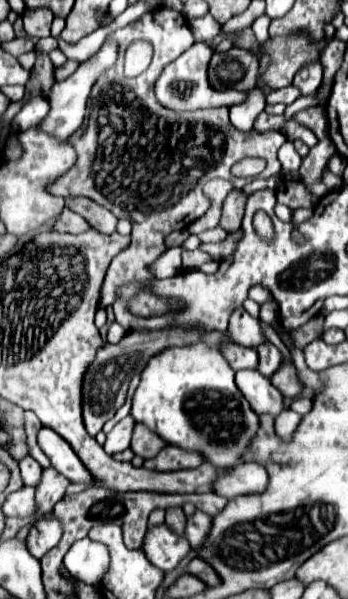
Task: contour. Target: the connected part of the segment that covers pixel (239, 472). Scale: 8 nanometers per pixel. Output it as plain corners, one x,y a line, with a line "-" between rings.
244,463
242,467
234,467
230,475
222,475
222,479
218,479
218,495
226,495
228,499
264,493
266,487
268,473
260,463

